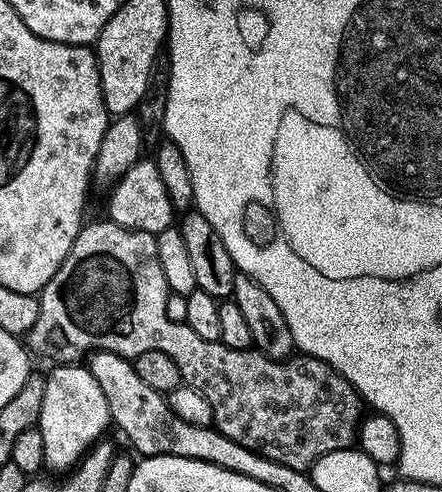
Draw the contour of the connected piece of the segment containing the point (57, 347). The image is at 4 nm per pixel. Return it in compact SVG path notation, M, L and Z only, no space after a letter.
M110 220L95 222L92 226L91 223L84 225L82 232L77 236L77 240L69 252L69 256L65 260L65 264L61 264L57 276L43 289L43 293L39 298L39 319L29 335L30 349L36 355L39 353L44 354L47 358L52 358L52 363L55 364L75 364L93 354L119 354L123 358L134 360L145 356L145 352L165 352L165 356L170 356L177 364L177 368L181 368L183 385L201 392L201 396L205 396L205 400L209 400L209 408L213 408L214 429L221 431L225 436L229 436L229 440L233 440L233 444L241 444L241 448L249 448L249 452L257 452L257 456L265 456L265 460L273 460L277 464L285 464L285 468L307 472L317 464L317 460L321 460L333 452L352 449L356 445L359 438L359 428L365 417L365 403L349 384L349 380L342 378L332 366L316 358L308 358L306 356L292 356L286 361L279 361L271 359L256 348L234 350L226 346L224 342L204 340L203 337L197 336L197 332L193 332L193 328L189 328L186 322L174 323L172 320L169 320L169 315L166 311L168 297L169 291L167 289L167 281L165 280L165 272L161 268L161 252L157 248L156 235L149 232L137 232L129 228L121 228L116 222Z

